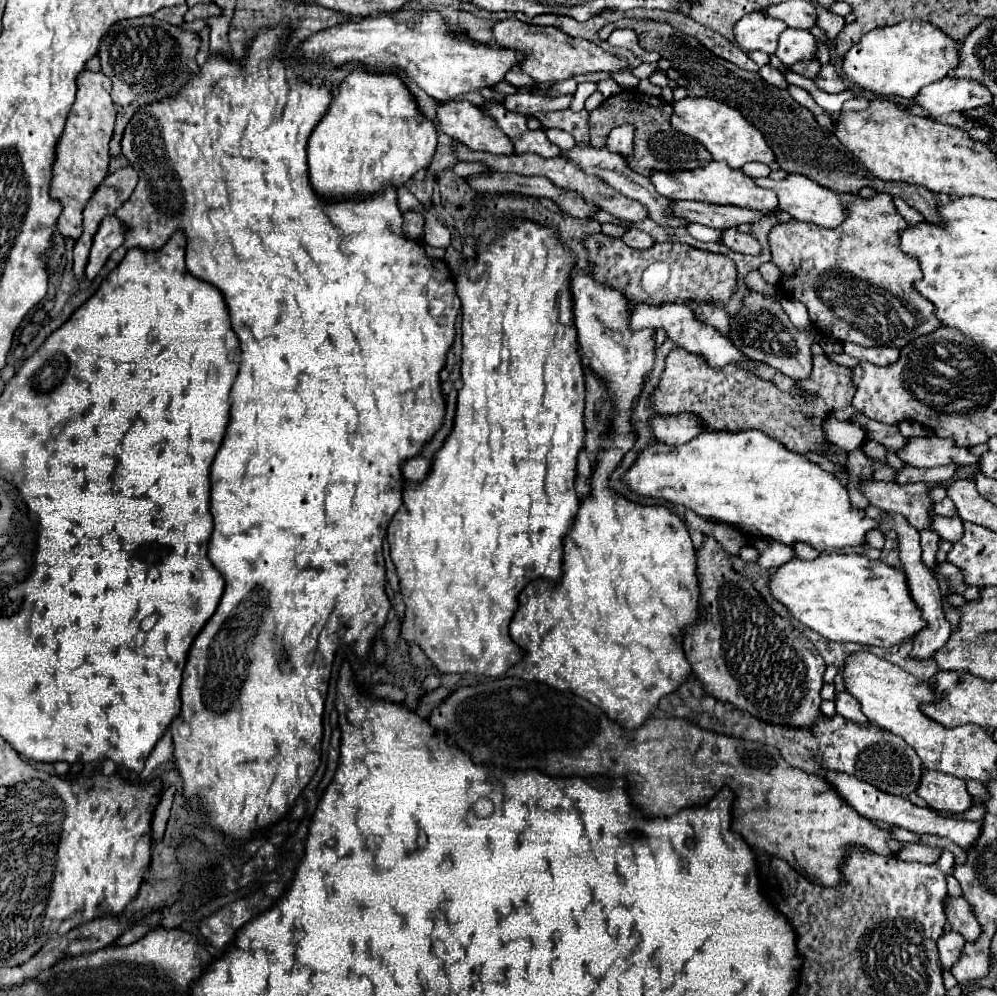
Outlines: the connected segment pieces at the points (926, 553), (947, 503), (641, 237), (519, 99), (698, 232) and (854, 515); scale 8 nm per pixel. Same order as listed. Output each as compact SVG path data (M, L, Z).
M923 529L921 531L921 549L923 549L923 561L925 565L929 565L929 569L933 569L935 565L935 553L937 553L937 543L939 543L939 535L933 529Z
M945 497L943 501L939 501L939 503L935 503L935 505L933 505L933 511L935 511L937 515L943 515L943 517L955 517L955 515L957 515L953 501L947 499L947 497Z
M629 229L621 239L623 239L623 243L627 243L629 247L635 247L635 249L649 249L653 245L653 239L647 233L637 231L637 229Z
M513 93L503 99L503 107L523 115L537 115L537 113L555 111L555 109L567 109L571 101L573 101L573 95L545 99L541 95L531 95L531 93Z
M689 223L687 225L687 233L699 241L713 241L719 243L719 229L711 229L705 225L697 225L697 223Z
M701 431L685 445L667 445L655 441L647 445L621 479L639 497L667 501L695 511L703 519L721 521L737 527L749 537L773 539L785 545L805 541L817 551L841 549L849 545L861 545L865 533L877 527L875 519L869 519L865 511L853 509L847 497L847 489L817 463L805 459L799 453L785 449L783 443L767 437L761 431Z

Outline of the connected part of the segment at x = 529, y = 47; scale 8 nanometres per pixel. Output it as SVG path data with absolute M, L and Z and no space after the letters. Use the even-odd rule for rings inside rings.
M505 19L505 21L497 21L491 31L493 31L491 45L513 49L513 51L521 53L523 55L523 61L519 63L521 71L527 73L537 83L561 81L561 79L569 79L573 75L585 75L585 73L595 73L595 71L615 73L615 71L627 67L625 61L621 61L621 59L613 57L611 53L603 51L593 41L571 37L557 27L527 25L519 19Z

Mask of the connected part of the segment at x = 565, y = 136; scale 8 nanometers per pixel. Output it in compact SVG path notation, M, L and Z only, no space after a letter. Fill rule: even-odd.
M545 129L547 137L561 149L561 151L569 151L573 149L577 143L573 139L573 135L569 135L567 131L561 131L561 129Z

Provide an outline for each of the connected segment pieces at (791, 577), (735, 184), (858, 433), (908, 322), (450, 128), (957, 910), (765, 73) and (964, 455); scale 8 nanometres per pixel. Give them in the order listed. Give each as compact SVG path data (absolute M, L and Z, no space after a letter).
M827 553L819 555L813 561L793 557L791 561L775 569L775 573L769 577L769 591L779 603L787 607L791 617L829 641L855 641L861 645L893 647L925 627L921 613L917 613L917 605L913 605L909 597L909 589L905 589L905 573L885 565L883 561L871 561L865 555Z
M711 161L709 165L699 167L695 171L675 171L675 173L651 171L649 179L655 185L657 193L667 199L691 199L691 201L707 201L707 203L715 203L715 205L735 205L735 207L761 211L761 213L769 213L777 207L777 195L773 191L757 187L751 177L743 175L739 169L731 169L723 161L719 161L719 163Z
M829 417L823 423L823 433L825 433L825 439L831 445L837 445L837 447L841 447L845 451L857 449L865 439L865 433L861 431L861 427L851 425L847 421L839 421L835 417Z
M879 193L871 199L851 195L851 201L845 203L845 221L837 229L801 223L795 219L777 223L769 231L769 249L771 261L781 271L779 289L783 295L793 297L807 307L811 323L827 339L839 343L855 343L861 347L889 347L895 343L895 347L901 349L923 333L931 333L933 329L941 327L937 317L933 317L933 305L913 289L913 281L921 279L921 269L917 259L909 257L899 247L897 231L905 227L907 221L897 213L893 197L887 193Z
M447 101L437 103L435 107L437 121L441 131L461 141L473 151L487 151L487 153L513 153L513 145L493 121L483 115L483 111L469 101Z
M947 897L943 901L949 927L953 931L959 931L965 941L975 941L981 935L981 925L977 923L971 905L963 897Z
M765 65L765 67L761 67L759 69L759 75L767 81L767 83L771 83L771 85L777 85L777 87L787 87L787 81L785 81L785 77L779 73L779 69L775 69L773 65Z
M913 437L897 451L897 455L911 467L939 467L949 463L975 465L979 461L979 457L971 455L967 447L957 447L953 441L939 437Z

